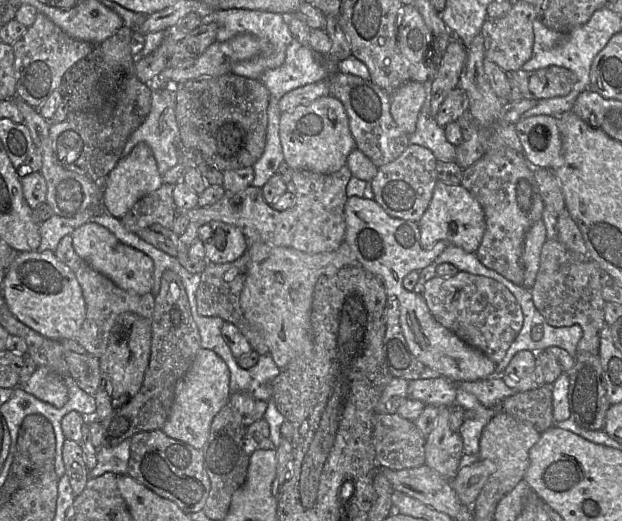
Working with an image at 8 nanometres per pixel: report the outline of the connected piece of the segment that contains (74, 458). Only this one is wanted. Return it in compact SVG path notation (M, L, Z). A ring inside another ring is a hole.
M66 439L62 451L65 474L74 496L78 496L85 489L89 480L89 471L86 467L84 454L79 443Z

